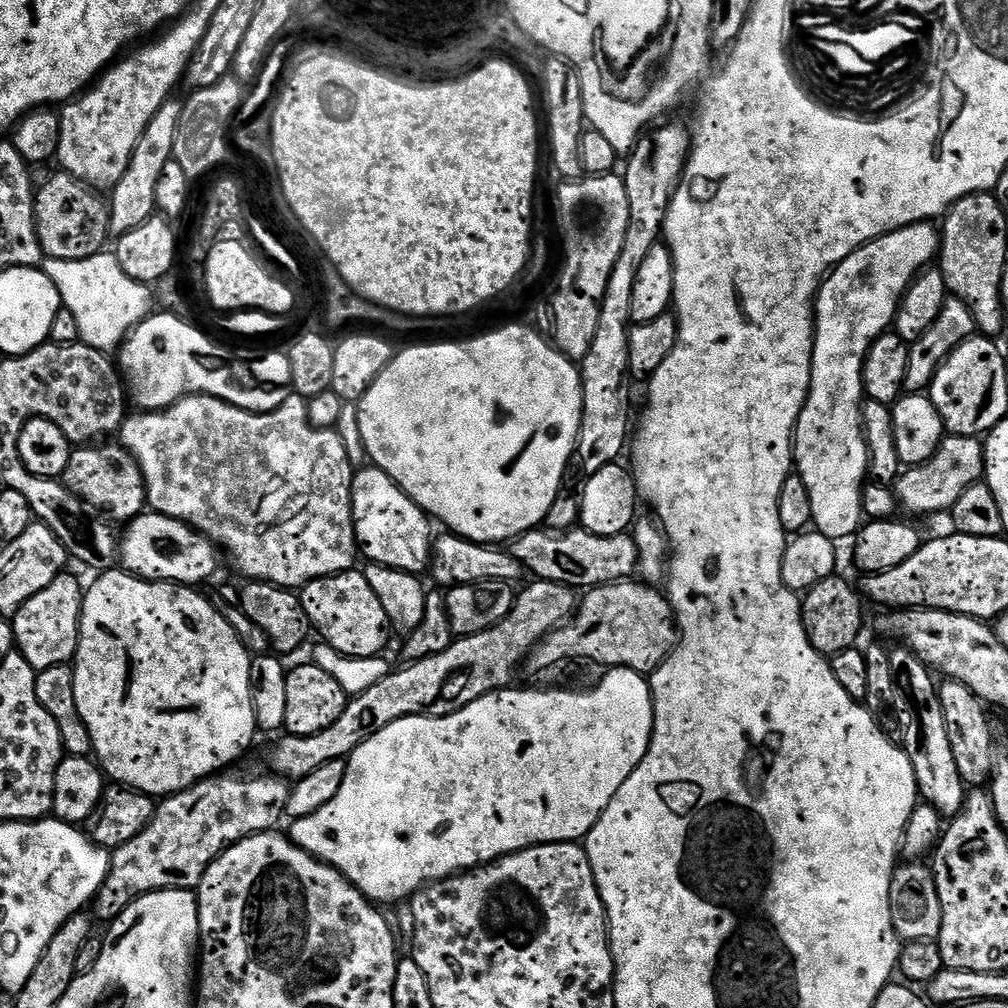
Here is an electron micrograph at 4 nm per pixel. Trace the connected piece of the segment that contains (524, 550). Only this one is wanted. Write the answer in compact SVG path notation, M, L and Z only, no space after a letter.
M552 530L523 532L511 541L510 551L521 566L533 572L536 580L565 584L573 590L627 581L631 577L628 575L636 572L638 562L638 550L631 535L599 536L583 530L564 530L559 534Z

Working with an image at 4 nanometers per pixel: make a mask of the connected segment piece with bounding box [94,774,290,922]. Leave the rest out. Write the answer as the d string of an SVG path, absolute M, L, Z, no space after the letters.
M232 774L217 775L187 788L184 792L176 792L173 796L161 799L156 805L152 821L142 830L142 834L130 838L130 842L118 846L111 853L104 885L96 893L94 901L94 916L97 921L117 920L134 901L148 892L160 892L163 888L199 889L200 879L206 874L212 861L217 860L231 844L237 844L246 836L273 831L277 827L276 823L285 819L288 811L289 781L275 774L248 776L245 780L240 776L228 775Z

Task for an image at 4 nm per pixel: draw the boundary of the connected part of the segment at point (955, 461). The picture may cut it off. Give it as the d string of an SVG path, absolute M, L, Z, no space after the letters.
M945 435L938 450L926 462L905 467L894 485L899 507L916 516L931 512L951 513L954 502L962 498L962 490L984 479L984 445L975 436Z

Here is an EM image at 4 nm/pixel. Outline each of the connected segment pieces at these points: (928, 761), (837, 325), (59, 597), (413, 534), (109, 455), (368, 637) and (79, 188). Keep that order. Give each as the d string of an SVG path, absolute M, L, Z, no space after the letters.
M903 646L891 649L890 666L893 668L897 686L904 692L908 708L906 723L903 725L902 747L912 763L919 799L934 806L941 817L958 816L964 809L966 785L958 774L958 765L954 763L954 750L950 750L950 734L946 734L937 681L932 681L933 673L928 665L923 664L909 648Z
M932 222L887 232L836 265L816 293L812 381L796 423L794 472L806 482L815 531L833 542L855 537L862 527L862 494L868 476L862 418L864 360L875 340L893 327L898 306L912 281L937 259L940 234L941 229Z
M61 574L34 598L30 598L11 617L16 635L16 648L34 669L40 664L58 666L76 659L76 647L80 641L80 611L84 605L85 589L69 574Z
M375 466L367 467L361 472L359 469L352 477L352 521L359 555L369 564L390 566L413 574L427 573L434 543L428 513L392 481L390 474Z
M104 442L101 448L97 446L80 446L70 454L70 462L66 462L66 470L62 477L62 483L76 496L80 496L91 508L98 508L104 513L105 517L113 521L124 520L131 522L145 511L148 495L144 489L144 479L142 470L138 466L135 458L129 454L127 448L119 443Z
M349 570L339 572L333 576L323 576L317 580L312 580L299 589L298 595L302 606L308 615L308 623L320 635L319 639L323 643L329 644L338 654L346 654L350 658L370 658L379 656L385 650L390 637L390 625L386 618L386 609L382 607L382 602L378 594L374 594L374 589L370 582L366 582L363 571Z
M57 171L46 186L35 189L36 194L36 233L40 248L50 260L81 260L105 251L112 231L112 209L99 191L93 190L81 180L75 180L70 173Z

